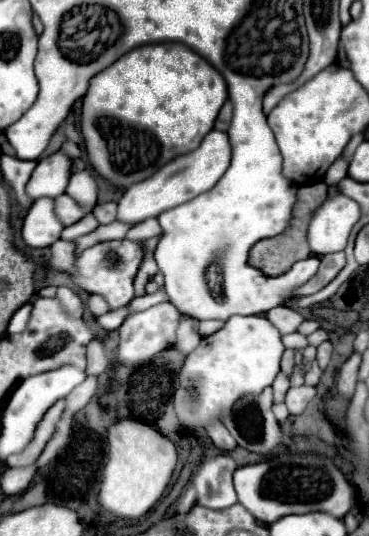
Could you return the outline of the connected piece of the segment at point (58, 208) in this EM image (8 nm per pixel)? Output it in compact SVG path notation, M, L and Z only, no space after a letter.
M59 195L55 197L55 215L63 225L73 225L85 215L85 209L79 209L79 205L71 201L71 197Z

